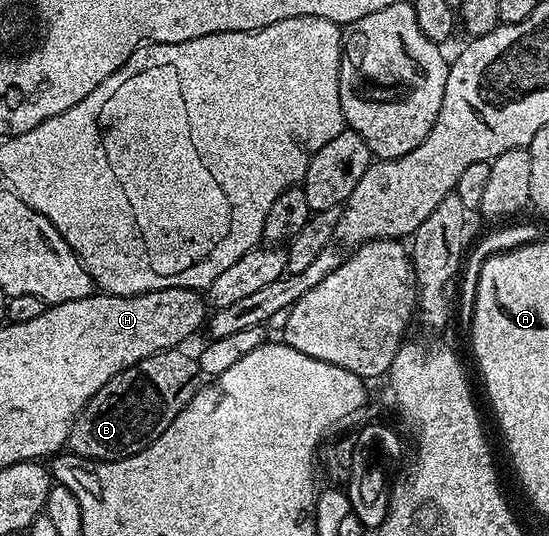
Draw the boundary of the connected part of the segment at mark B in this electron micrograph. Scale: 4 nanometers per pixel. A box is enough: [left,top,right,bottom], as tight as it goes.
[69,350,204,460]

